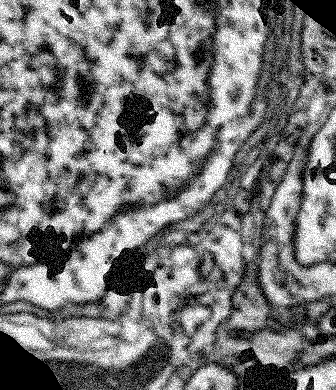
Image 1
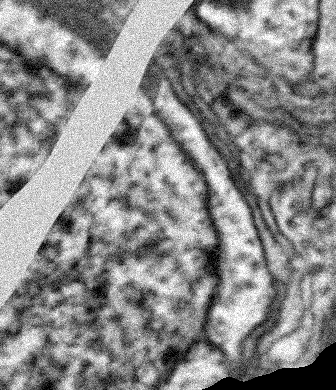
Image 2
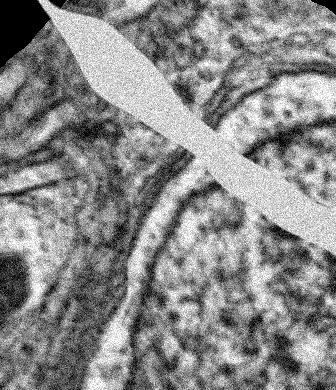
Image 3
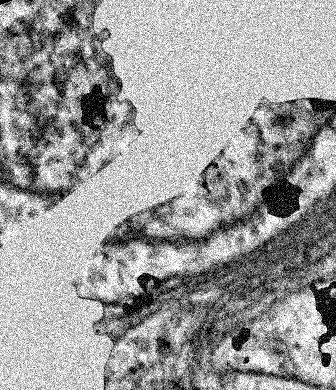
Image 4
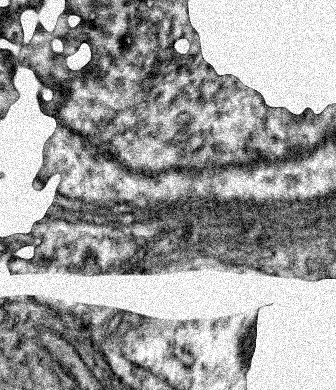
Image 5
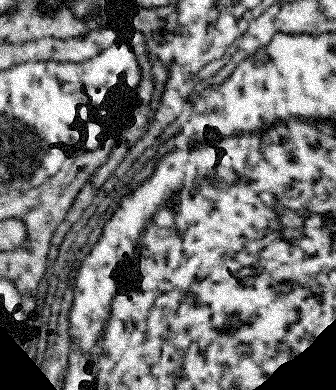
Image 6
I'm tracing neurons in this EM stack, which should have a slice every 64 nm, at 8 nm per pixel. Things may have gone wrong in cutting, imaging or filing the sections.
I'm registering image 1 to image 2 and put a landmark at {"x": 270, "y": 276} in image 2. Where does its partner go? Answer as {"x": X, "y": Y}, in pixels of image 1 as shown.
{"x": 96, "y": 299}

